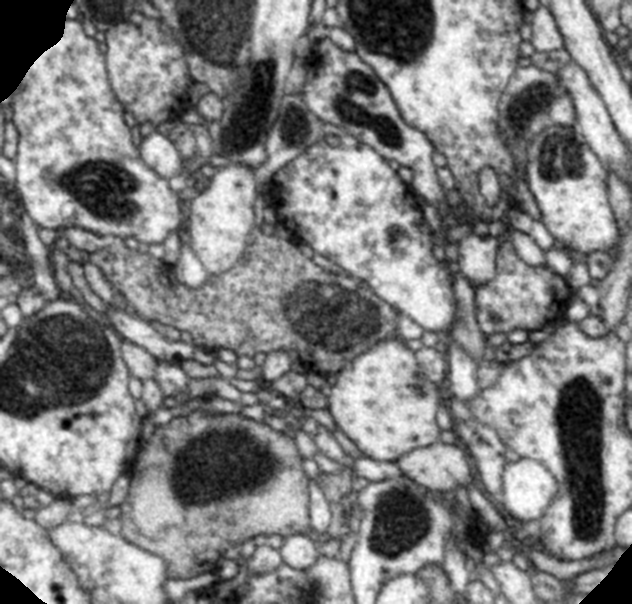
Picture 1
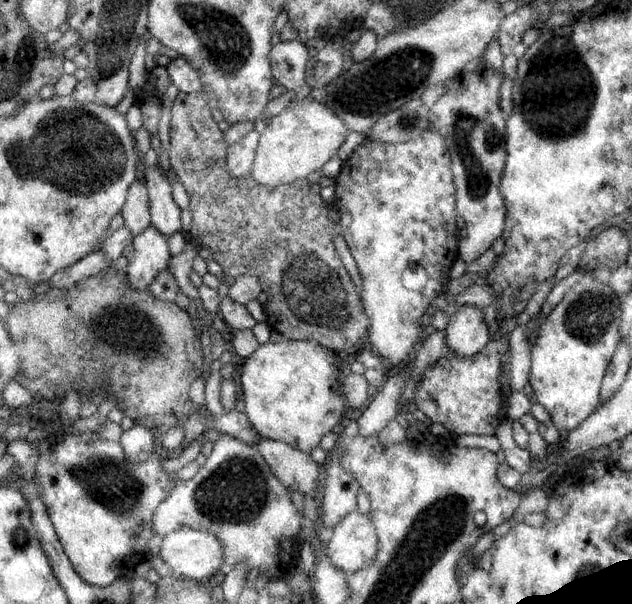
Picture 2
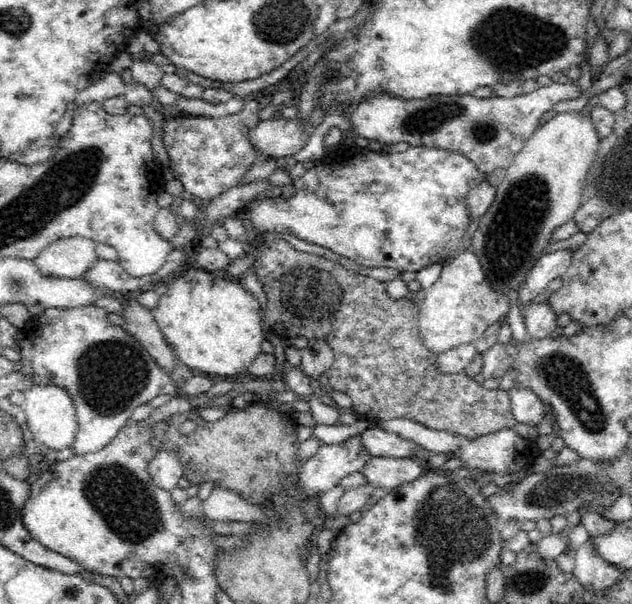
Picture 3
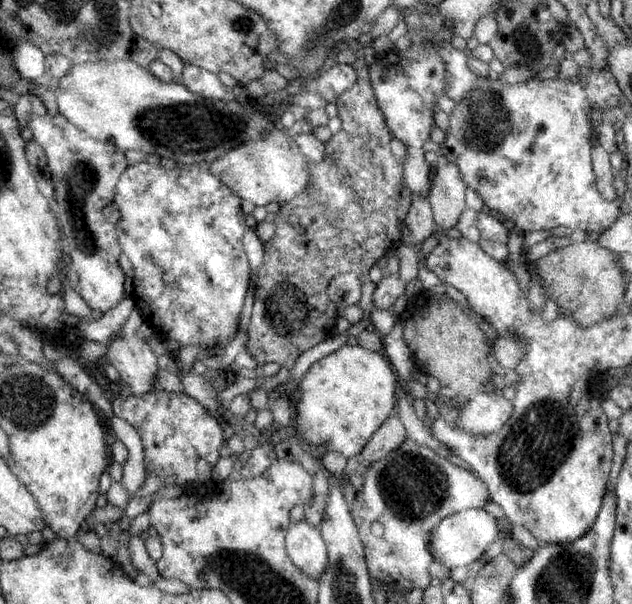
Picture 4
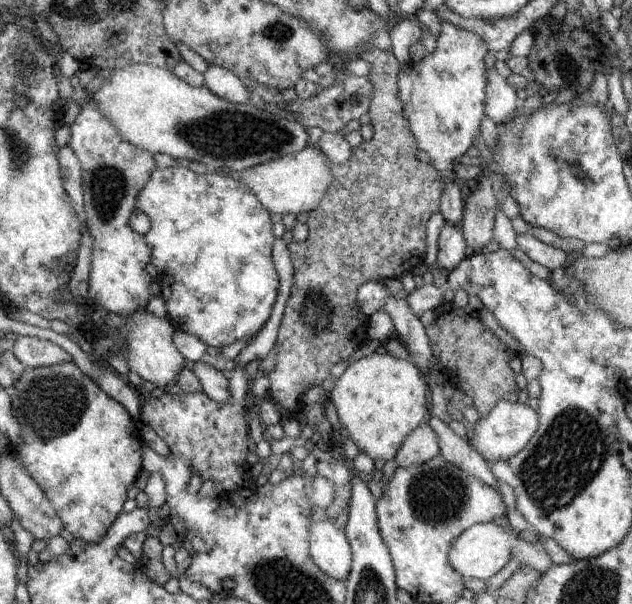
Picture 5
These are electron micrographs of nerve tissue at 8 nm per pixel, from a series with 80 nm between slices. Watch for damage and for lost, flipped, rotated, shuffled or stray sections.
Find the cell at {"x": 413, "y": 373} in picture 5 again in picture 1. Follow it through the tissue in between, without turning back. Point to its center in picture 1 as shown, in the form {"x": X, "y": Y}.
{"x": 384, "y": 407}

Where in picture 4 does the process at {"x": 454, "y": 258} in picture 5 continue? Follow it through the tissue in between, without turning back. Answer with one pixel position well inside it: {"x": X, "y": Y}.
{"x": 419, "y": 220}

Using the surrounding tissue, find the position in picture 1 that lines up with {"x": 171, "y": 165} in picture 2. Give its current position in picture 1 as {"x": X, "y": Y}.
{"x": 140, "y": 313}

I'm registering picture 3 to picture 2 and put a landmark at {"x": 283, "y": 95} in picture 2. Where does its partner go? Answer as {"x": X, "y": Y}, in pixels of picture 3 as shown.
{"x": 506, "y": 319}

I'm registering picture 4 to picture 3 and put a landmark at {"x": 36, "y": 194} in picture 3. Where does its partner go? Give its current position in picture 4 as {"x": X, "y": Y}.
{"x": 255, "y": 602}

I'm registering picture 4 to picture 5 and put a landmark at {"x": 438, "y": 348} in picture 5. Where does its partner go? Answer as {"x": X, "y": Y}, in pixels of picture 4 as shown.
{"x": 409, "y": 337}

